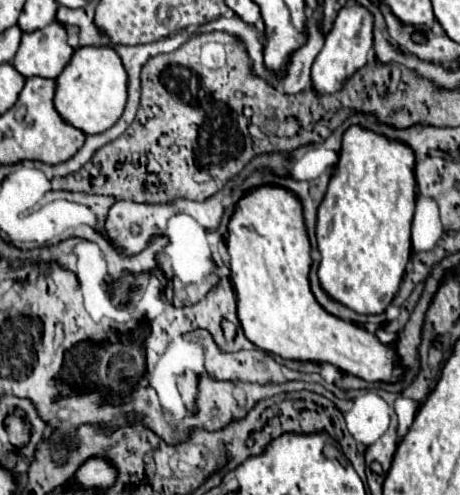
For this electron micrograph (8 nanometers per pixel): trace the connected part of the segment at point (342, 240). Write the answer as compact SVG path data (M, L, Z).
M358 124L350 126L342 134L342 148L338 152L338 164L328 184L328 192L318 208L316 240L320 250L318 278L322 288L338 302L346 304L358 314L380 314L392 302L400 288L406 264L412 254L412 216L416 202L416 154L408 144L392 140L380 132L362 128Z

